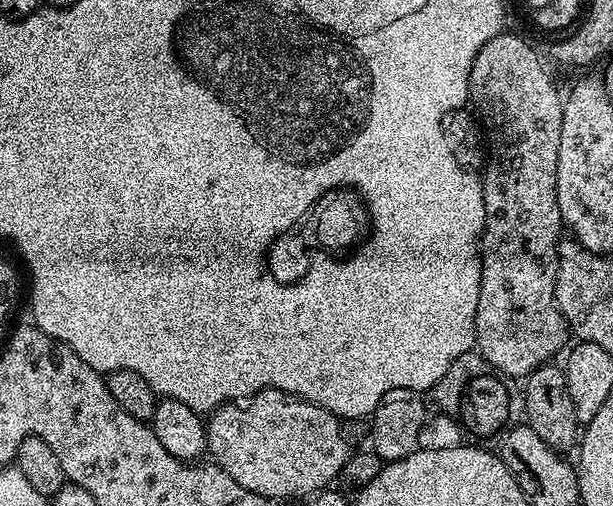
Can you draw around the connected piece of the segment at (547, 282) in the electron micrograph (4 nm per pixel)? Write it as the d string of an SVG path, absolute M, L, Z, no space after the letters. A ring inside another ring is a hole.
M502 31L500 33L495 34L489 42L485 44L485 46L481 49L481 56L477 58L476 69L473 69L473 95L476 97L477 105L481 106L481 111L485 115L485 122L489 127L490 137L492 137L493 142L493 153L494 153L494 161L493 164L489 168L488 181L486 181L485 188L485 198L488 201L488 211L489 211L489 230L488 233L482 235L481 237L481 285L479 287L479 292L477 297L479 299L479 307L477 308L477 340L475 342L476 352L481 354L481 358L485 360L487 363L491 363L491 367L495 367L497 372L504 375L506 378L514 379L513 377L518 377L518 379L524 379L529 376L530 373L533 373L540 367L541 365L548 365L550 362L554 360L553 357L557 352L560 351L561 348L564 350L566 348L565 345L565 335L567 336L567 324L564 319L564 315L560 313L557 309L556 297L555 297L555 289L556 289L556 273L557 273L557 248L559 238L563 233L563 222L561 219L561 212L559 211L559 199L557 198L557 156L559 155L559 131L561 130L561 124L563 123L563 93L560 93L557 90L557 85L555 82L549 78L549 73L545 70L545 65L543 62L537 58L537 53L532 49L531 46L528 45L527 42L524 41L521 37L516 37L513 33L508 33L508 31Z

